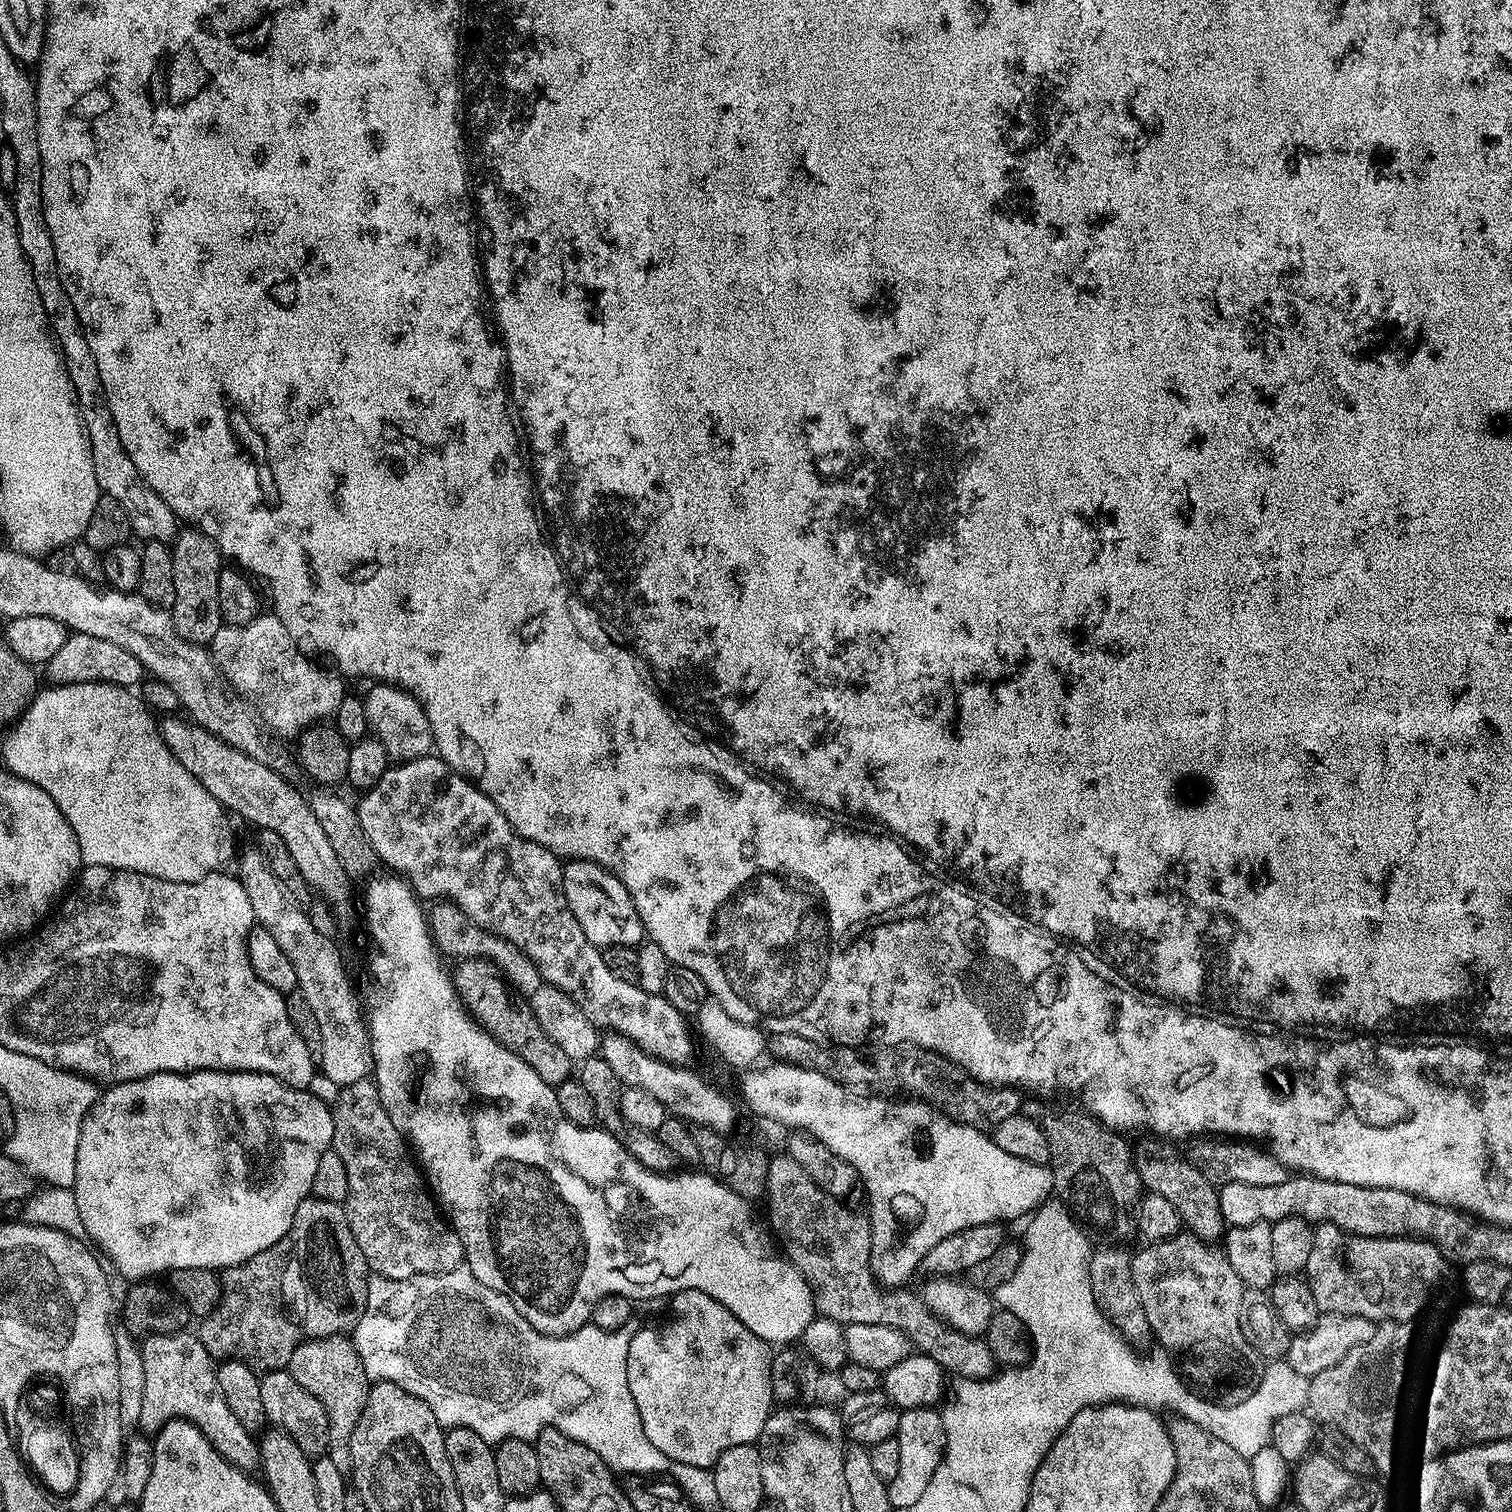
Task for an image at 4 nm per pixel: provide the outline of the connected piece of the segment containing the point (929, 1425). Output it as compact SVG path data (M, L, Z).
M935 1407L903 1409L894 1439L898 1442L899 1465L898 1475L887 1481L888 1507L902 1510L918 1502L926 1486L930 1486L934 1470L938 1470L940 1461L944 1458L944 1427L940 1412Z

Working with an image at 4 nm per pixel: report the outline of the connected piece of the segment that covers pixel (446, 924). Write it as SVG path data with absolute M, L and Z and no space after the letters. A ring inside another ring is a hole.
M441 898L435 901L431 907L426 912L428 929L432 933L432 940L435 941L445 957L474 958L477 956L478 958L486 958L490 962L494 962L494 966L498 966L498 970L502 970L504 979L521 996L530 998L534 994L534 990L538 990L538 986L542 983L540 968L522 949L514 946L514 942L478 926L453 900Z

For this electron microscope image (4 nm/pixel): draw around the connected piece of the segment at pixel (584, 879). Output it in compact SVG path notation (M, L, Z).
M568 860L563 870L562 890L566 894L566 902L574 918L578 918L582 934L586 934L592 944L601 950L610 946L636 948L645 939L646 933L638 918L638 910L634 910L634 902L626 886L622 886L614 873L589 860Z

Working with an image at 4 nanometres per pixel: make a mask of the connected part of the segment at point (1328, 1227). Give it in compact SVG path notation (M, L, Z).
M1318 1224L1314 1228L1314 1246L1310 1250L1310 1262L1306 1269L1306 1279L1310 1290L1314 1294L1314 1302L1320 1307L1321 1313L1336 1312L1339 1316L1361 1316L1373 1322L1387 1322L1389 1320L1415 1320L1428 1304L1428 1299L1439 1290L1448 1276L1449 1257L1440 1251L1440 1247L1428 1240L1409 1238L1406 1236L1359 1236L1358 1234L1342 1230L1333 1224Z

